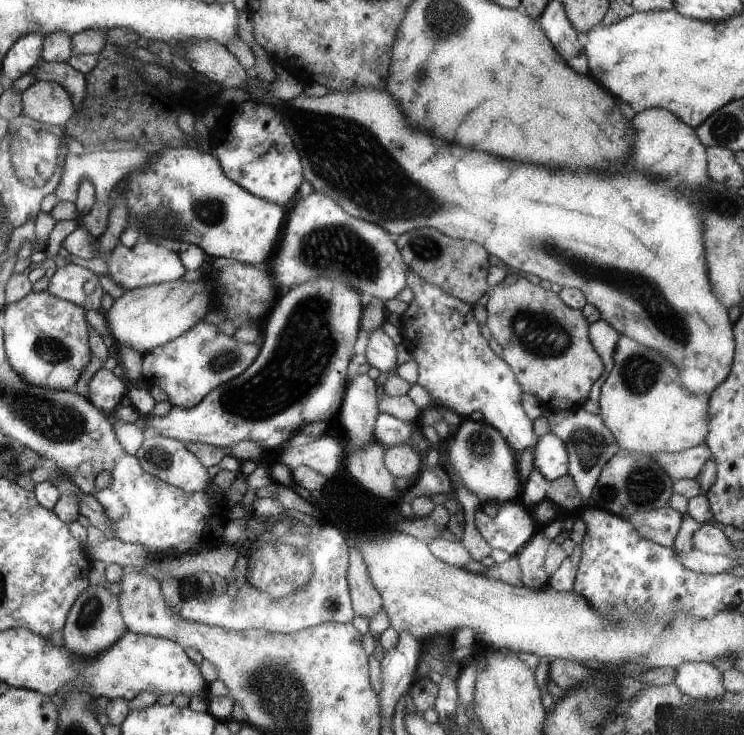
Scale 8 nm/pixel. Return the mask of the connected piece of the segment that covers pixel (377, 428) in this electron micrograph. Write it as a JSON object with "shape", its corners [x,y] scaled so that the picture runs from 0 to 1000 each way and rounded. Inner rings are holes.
{"shape":[[[511,561],[505,569],[505,577],[503,577],[503,596],[516,607],[531,607],[532,604],[555,607],[554,590],[556,590],[558,581],[558,577]]]}

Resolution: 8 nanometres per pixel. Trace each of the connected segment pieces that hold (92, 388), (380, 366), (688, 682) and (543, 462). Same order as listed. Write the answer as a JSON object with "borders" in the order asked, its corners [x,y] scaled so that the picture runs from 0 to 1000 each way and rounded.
{"borders":[[[[137,499],[121,517],[118,544],[137,561],[151,565],[151,558],[167,541],[169,522],[152,505]]],[[[513,446],[497,454],[489,479],[497,498],[507,501],[512,509],[530,506],[536,501],[534,471]]],[[[917,902],[907,910],[907,933],[931,952],[968,952],[977,941],[972,931],[972,917],[956,902]]],[[[737,589],[724,597],[716,611],[718,638],[737,654],[745,654],[763,646],[762,605],[747,590]]]]}

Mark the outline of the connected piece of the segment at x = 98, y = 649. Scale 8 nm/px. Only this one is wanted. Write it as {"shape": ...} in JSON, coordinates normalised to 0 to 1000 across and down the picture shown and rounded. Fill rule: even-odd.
{"shape":[[[141,793],[121,797],[102,816],[101,824],[90,839],[90,848],[86,849],[83,857],[86,882],[108,895],[129,895],[140,890],[145,882],[151,882],[159,871],[164,869],[164,865],[169,865],[171,849],[167,846],[160,811],[145,805]]]}

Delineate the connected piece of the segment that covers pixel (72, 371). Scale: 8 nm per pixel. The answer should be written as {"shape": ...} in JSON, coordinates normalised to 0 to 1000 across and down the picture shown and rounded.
{"shape":[[[63,396],[40,397],[26,411],[9,414],[3,433],[15,501],[38,522],[71,531],[97,531],[110,503],[124,490],[118,471],[121,444],[112,416],[69,403]]]}

